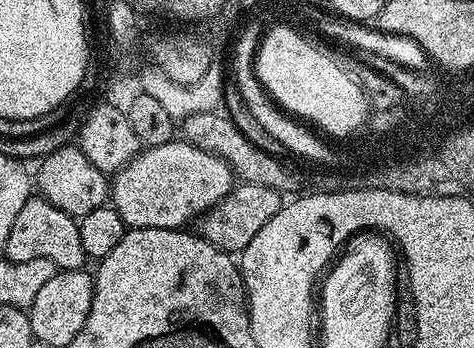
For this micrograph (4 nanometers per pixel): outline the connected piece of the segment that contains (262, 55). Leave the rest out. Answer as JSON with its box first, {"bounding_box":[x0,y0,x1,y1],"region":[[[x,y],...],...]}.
{"bounding_box":[255,31,364,137],"region":[[[270,31],[268,44],[258,48],[255,57],[256,76],[264,90],[285,112],[307,121],[317,123],[325,136],[351,137],[352,128],[364,115],[363,88],[352,79],[339,62],[327,63],[324,55],[315,55],[303,39],[295,39],[290,31]]]}

